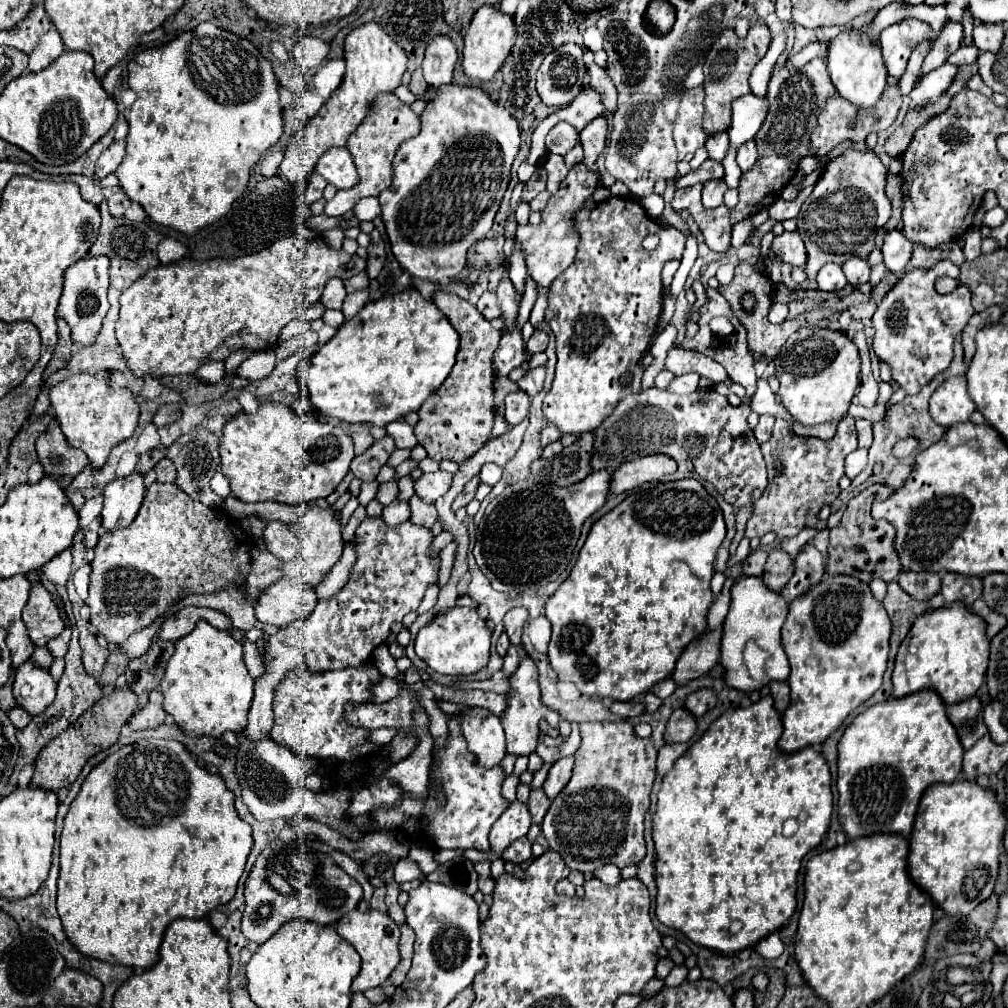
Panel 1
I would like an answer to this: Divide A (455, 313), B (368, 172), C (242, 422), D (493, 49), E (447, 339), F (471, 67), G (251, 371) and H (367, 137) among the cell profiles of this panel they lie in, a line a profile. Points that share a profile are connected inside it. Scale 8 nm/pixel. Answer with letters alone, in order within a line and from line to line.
A
B H
C
D F
E
G

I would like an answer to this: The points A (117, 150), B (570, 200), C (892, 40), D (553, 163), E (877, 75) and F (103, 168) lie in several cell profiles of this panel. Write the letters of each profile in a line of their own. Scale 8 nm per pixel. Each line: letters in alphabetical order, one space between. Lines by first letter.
A F
B
C
D
E

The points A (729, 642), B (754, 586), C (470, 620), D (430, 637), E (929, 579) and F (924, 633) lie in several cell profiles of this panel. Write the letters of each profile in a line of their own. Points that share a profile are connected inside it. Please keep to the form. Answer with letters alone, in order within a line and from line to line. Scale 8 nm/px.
A B
C D
E
F

